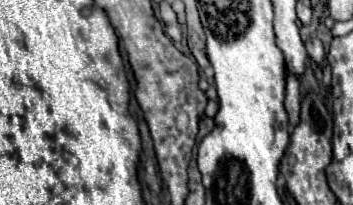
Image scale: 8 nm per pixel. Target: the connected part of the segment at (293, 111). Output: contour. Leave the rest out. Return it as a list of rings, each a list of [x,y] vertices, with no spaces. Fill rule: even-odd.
[[[288,74],[286,78],[286,100],[284,100],[290,126],[296,126],[300,122],[300,84],[294,74]]]

